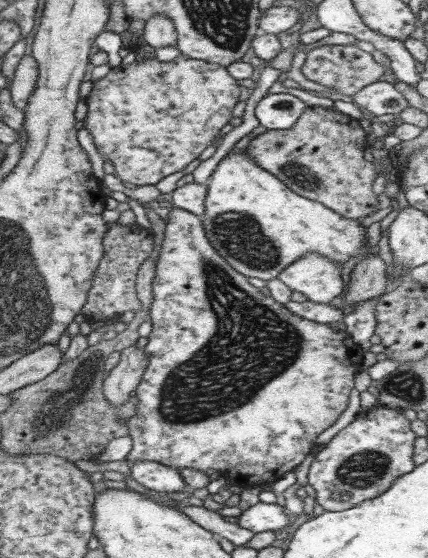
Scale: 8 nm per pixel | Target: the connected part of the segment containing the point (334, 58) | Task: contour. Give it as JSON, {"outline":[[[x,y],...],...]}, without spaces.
{"outline":[[[318,46],[307,53],[308,58],[302,66],[302,74],[313,83],[336,89],[338,93],[353,97],[362,88],[380,81],[380,77],[388,72],[382,64],[374,60],[372,54],[363,52],[357,46]]]}

